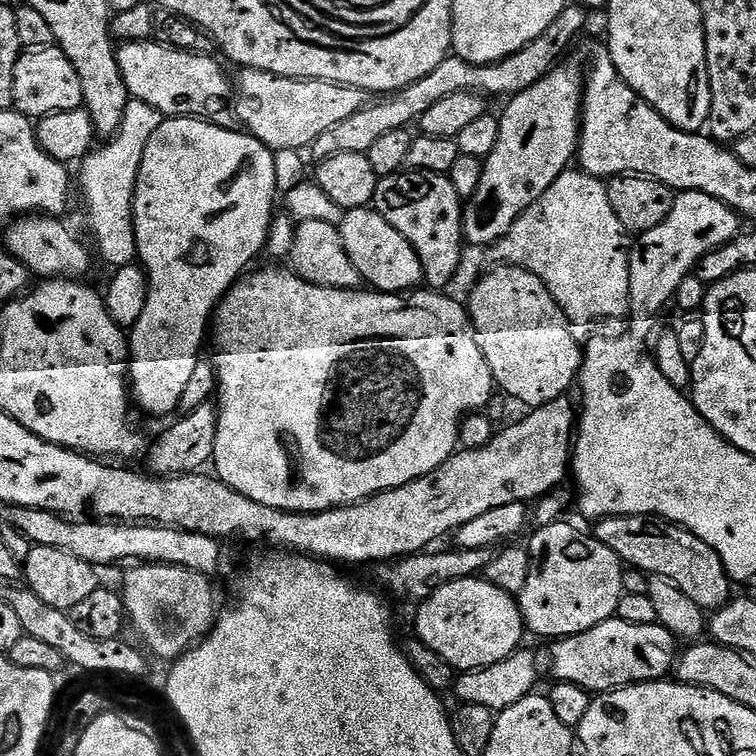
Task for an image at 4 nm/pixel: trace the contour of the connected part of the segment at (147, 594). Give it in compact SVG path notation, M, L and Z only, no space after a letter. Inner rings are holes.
M144 562L129 568L132 569L125 574L122 587L124 611L149 653L152 651L160 660L175 662L216 627L216 592L209 577L169 564Z

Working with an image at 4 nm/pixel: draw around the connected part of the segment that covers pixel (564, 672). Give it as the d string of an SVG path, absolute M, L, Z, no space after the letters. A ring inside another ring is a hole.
M611 619L577 636L557 639L552 648L553 681L577 684L589 694L603 694L629 684L651 684L673 675L677 637L660 623L635 624Z

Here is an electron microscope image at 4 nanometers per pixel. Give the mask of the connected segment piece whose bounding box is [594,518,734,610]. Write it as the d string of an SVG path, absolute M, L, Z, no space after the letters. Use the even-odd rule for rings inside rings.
M609 518L599 521L595 528L595 539L605 544L610 550L614 550L616 557L629 569L637 568L640 572L649 572L647 574L649 577L668 581L678 590L682 590L682 594L686 594L686 598L693 600L699 608L719 610L733 599L734 584L724 568L724 563L718 558L718 554L685 528L678 528L667 522L653 522L648 518Z

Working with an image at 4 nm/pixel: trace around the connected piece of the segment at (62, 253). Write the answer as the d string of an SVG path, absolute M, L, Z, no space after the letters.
M25 214L9 223L3 229L4 244L7 255L13 257L18 262L25 264L29 273L40 275L40 278L84 278L92 268L93 253L89 245L79 240L70 229L64 225L65 221L60 218L53 218L47 214Z

